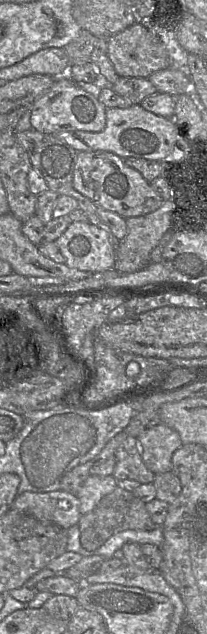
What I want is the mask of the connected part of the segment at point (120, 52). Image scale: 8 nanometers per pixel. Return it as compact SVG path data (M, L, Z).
M135 23L109 37L107 42L108 56L118 76L148 78L154 72L172 66L167 51L147 24Z

